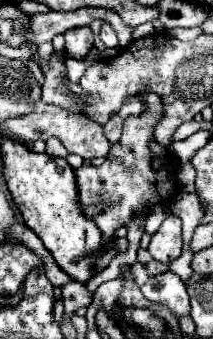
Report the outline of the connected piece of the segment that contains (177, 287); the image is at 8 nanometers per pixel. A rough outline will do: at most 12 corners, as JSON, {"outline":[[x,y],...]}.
{"outline":[[172,271],[150,277],[142,287],[148,301],[176,317],[190,315],[182,279]]}

